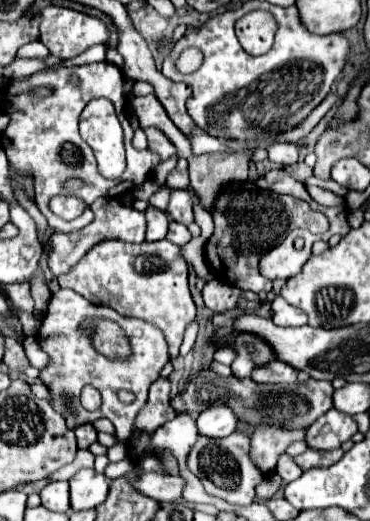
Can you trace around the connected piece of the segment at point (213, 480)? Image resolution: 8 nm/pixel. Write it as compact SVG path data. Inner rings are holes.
M231 433L227 439L203 439L199 437L195 447L189 453L187 467L195 473L209 495L221 497L231 505L251 505L255 499L255 487L265 479L265 475L249 459L249 437L245 433ZM217 457L223 457L223 463L217 463Z

